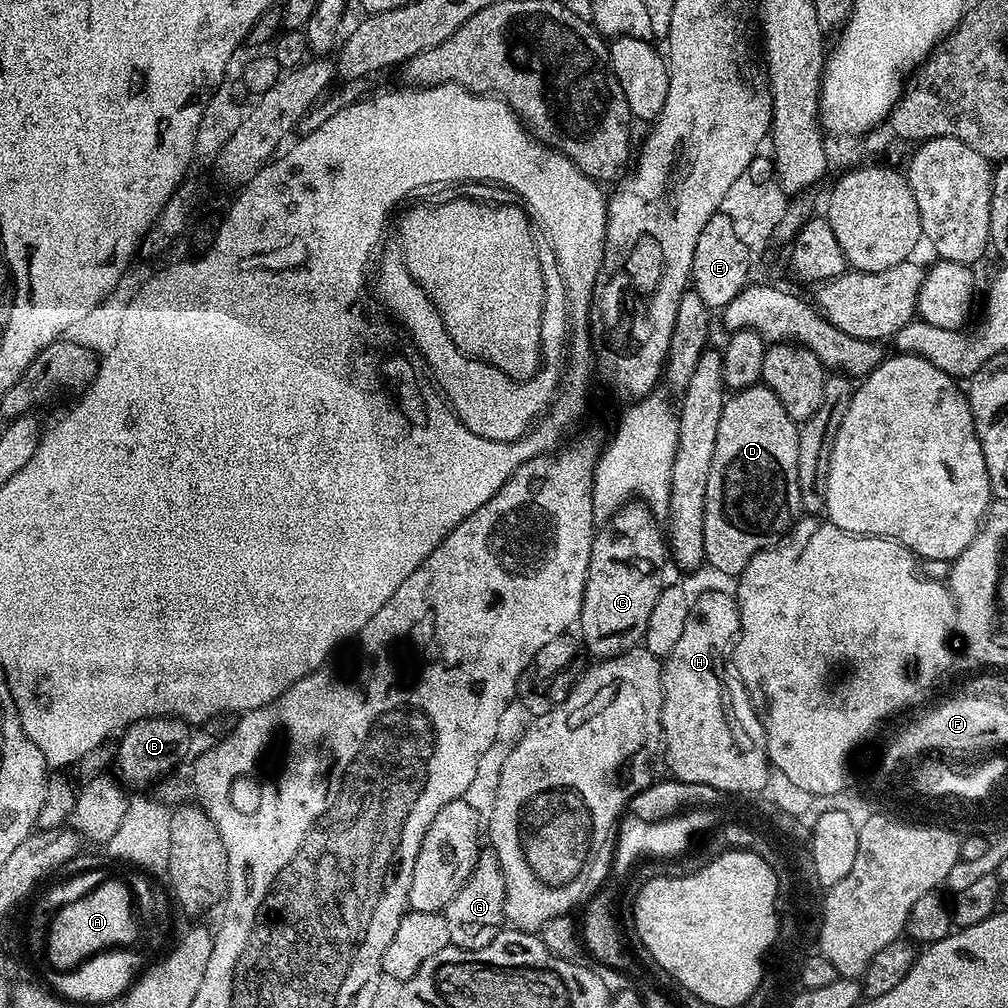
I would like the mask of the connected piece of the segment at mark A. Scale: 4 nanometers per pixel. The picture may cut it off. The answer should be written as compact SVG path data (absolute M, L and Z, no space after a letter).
M107 878L76 902L62 906L51 917L46 928L46 960L56 960L56 964L73 964L84 956L84 952L100 948L100 944L116 944L116 940L138 936L136 922L138 924L132 889L123 879Z

